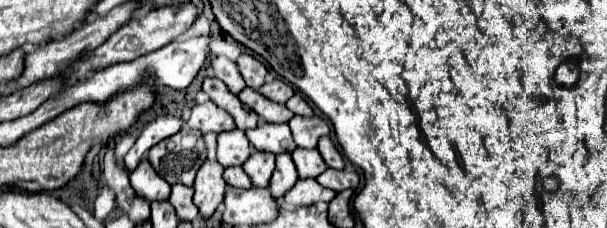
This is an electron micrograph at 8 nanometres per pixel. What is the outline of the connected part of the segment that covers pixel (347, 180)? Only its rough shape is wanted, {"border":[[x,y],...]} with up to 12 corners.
{"border":[[326,169],[318,179],[336,193],[356,189],[360,181],[354,171]]}

